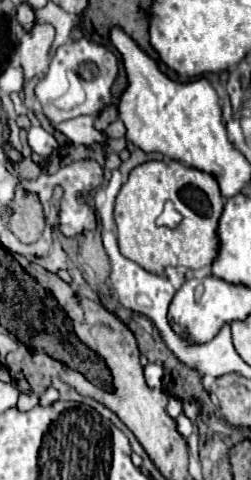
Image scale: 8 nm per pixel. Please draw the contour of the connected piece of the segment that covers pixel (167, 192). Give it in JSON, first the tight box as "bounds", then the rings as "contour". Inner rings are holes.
{"bounds":[113,161,223,273],"contour":[[[145,161],[129,173],[127,183],[123,183],[115,199],[113,213],[117,223],[119,251],[151,273],[161,273],[169,265],[201,269],[205,265],[211,265],[211,261],[215,259],[215,229],[221,211],[223,197],[213,175],[195,167],[187,167],[179,161]],[[165,201],[173,201],[175,209],[183,215],[183,221],[175,229],[169,229],[165,225],[159,227],[155,223]]]}

